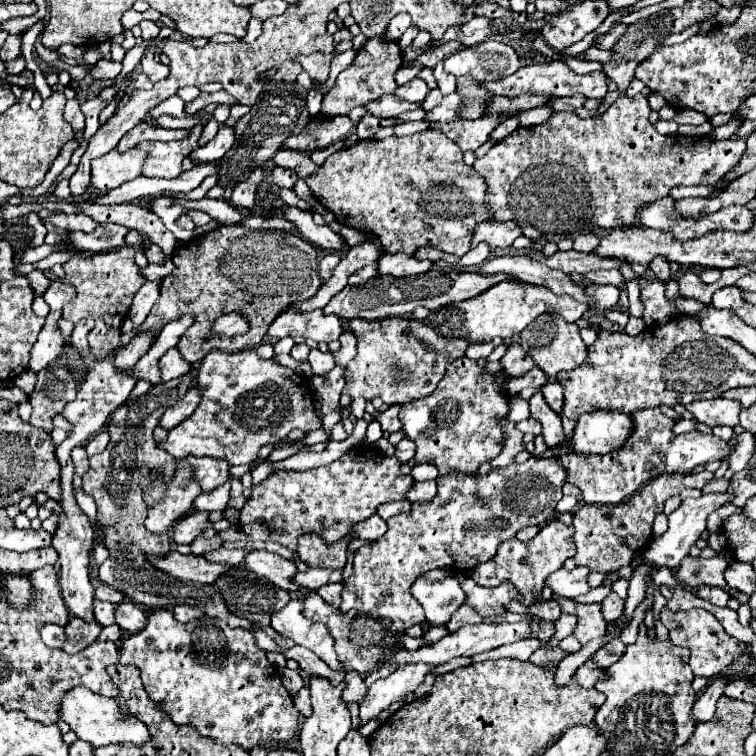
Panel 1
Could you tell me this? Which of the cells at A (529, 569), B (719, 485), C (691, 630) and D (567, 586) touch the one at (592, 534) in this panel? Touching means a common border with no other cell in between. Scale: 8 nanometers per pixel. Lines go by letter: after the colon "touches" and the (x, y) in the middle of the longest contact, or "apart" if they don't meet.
A: touches (573, 540)
B: touches (707, 483)
C: apart
D: touches (584, 566)

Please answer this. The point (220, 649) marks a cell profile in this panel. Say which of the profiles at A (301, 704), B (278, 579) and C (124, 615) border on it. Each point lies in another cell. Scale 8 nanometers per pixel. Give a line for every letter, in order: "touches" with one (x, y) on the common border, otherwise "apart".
A: touches (295, 707)
B: apart
C: touches (142, 628)

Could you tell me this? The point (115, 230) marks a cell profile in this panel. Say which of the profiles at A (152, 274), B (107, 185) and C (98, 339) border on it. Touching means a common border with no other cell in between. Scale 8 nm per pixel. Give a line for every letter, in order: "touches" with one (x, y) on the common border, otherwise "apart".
A: apart
B: apart
C: touches (99, 252)

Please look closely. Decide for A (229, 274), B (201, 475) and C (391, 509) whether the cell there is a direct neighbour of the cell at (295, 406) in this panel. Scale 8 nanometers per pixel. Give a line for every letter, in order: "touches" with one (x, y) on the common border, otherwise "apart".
A: touches (224, 351)
B: touches (208, 456)
C: apart

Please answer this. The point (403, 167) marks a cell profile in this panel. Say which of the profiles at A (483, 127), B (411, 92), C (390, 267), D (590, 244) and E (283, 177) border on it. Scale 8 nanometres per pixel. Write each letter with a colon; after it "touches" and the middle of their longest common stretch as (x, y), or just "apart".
A: touches (447, 137)
B: apart
C: touches (400, 252)
D: apart
E: touches (289, 168)

